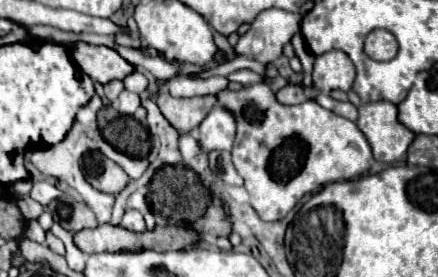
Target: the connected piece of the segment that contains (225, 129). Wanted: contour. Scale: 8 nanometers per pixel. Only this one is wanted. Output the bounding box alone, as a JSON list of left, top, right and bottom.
[200,104,236,152]

